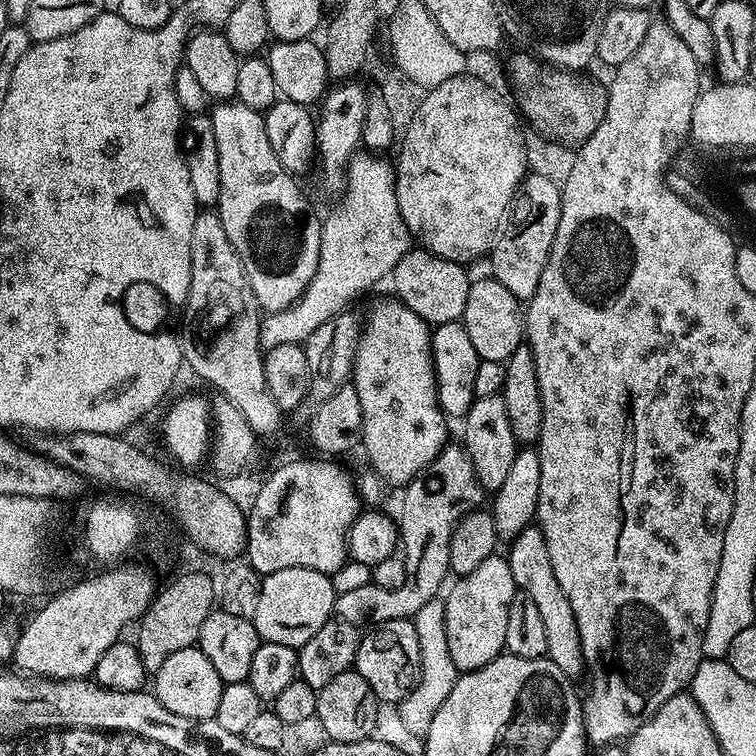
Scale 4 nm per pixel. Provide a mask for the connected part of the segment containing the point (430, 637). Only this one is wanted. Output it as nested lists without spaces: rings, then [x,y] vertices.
[[[432,632],[423,634],[423,643],[427,645],[426,654],[430,656],[428,659],[421,659],[419,667],[419,676],[411,692],[407,697],[399,701],[397,712],[384,712],[377,718],[376,724],[380,727],[379,735],[388,744],[394,745],[396,748],[405,750],[421,747],[422,741],[430,730],[430,722],[434,722],[434,714],[438,714],[438,710],[442,706],[442,702],[446,702],[446,698],[450,694],[450,690],[456,685],[458,673],[454,662],[448,653],[448,647],[444,641],[443,635]]]

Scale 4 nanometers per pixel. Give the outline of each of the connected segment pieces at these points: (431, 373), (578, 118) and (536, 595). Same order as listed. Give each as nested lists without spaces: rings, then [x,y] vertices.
[[[399,298],[380,300],[368,316],[368,325],[360,336],[360,345],[351,357],[350,384],[358,398],[360,413],[359,439],[364,439],[371,471],[385,485],[406,486],[433,464],[436,455],[449,443],[448,424],[436,397],[436,372],[432,368],[432,332],[427,321]]]
[[[523,54],[518,55],[514,69],[509,73],[518,92],[521,115],[528,118],[528,124],[534,130],[551,141],[578,146],[603,122],[605,103],[574,80],[573,75]]]
[[[529,526],[517,534],[515,540],[511,541],[509,552],[506,552],[506,559],[510,566],[510,574],[514,582],[523,591],[530,594],[534,601],[534,607],[542,617],[542,627],[546,629],[546,650],[547,659],[562,670],[570,678],[576,678],[580,671],[586,668],[584,663],[584,651],[580,645],[578,634],[578,622],[574,618],[574,610],[570,607],[570,598],[562,594],[562,586],[558,586],[558,578],[554,578],[554,570],[549,564],[549,556],[546,554],[544,537],[539,527]]]

